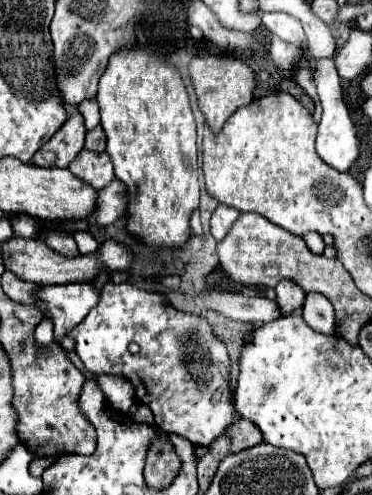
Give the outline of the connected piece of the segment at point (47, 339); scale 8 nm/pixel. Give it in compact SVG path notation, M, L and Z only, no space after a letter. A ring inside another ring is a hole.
M42 319L42 321L38 323L34 337L36 337L36 343L38 343L40 347L46 347L46 345L50 345L50 343L54 341L54 329L50 327L50 319Z

